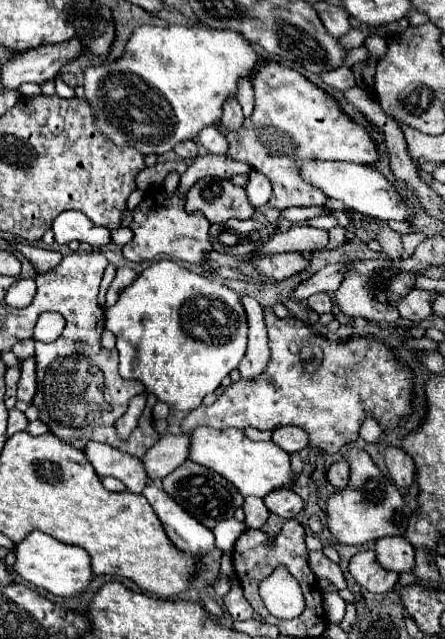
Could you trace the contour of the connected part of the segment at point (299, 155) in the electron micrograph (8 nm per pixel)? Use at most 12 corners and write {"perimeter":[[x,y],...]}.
{"perimeter":[[267,61],[227,157],[269,205],[323,207],[299,161],[375,165],[369,131],[299,71]]}

